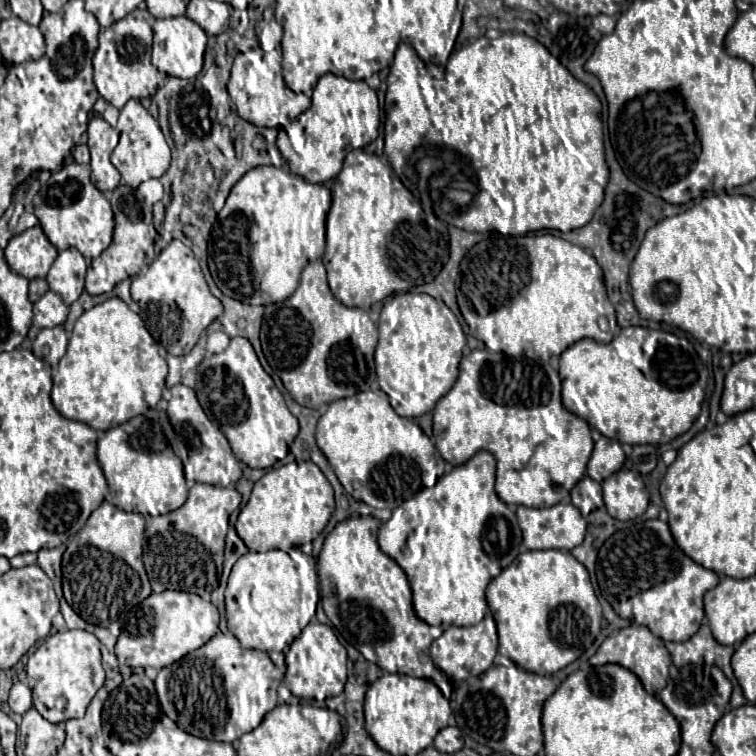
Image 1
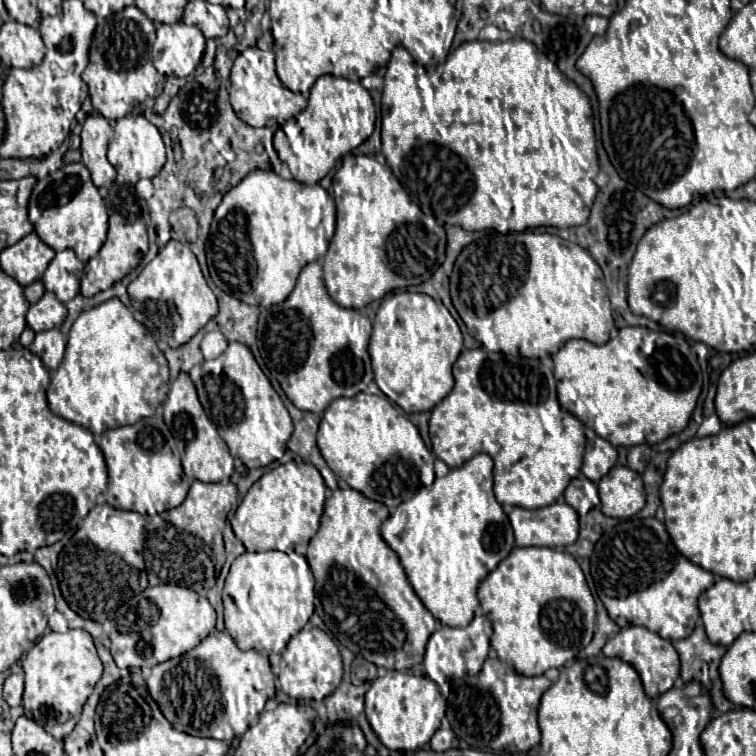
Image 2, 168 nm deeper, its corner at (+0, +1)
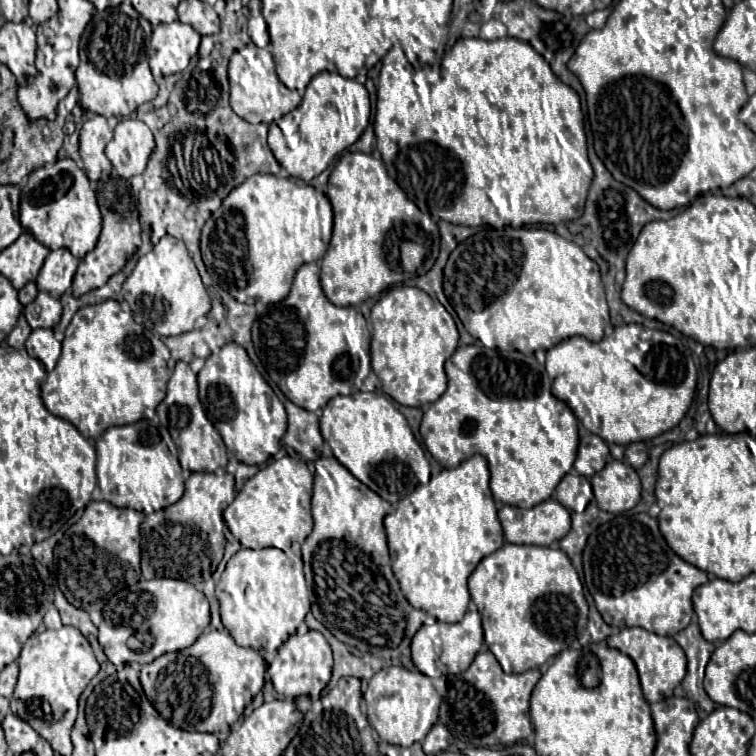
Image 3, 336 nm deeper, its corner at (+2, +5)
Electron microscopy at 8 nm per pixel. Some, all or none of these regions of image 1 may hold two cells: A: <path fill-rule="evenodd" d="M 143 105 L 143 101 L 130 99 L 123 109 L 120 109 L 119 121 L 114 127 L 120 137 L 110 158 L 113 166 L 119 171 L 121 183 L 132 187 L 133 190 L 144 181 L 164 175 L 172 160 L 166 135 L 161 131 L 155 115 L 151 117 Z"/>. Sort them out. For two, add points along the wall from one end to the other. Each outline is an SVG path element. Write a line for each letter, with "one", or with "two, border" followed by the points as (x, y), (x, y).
A: one

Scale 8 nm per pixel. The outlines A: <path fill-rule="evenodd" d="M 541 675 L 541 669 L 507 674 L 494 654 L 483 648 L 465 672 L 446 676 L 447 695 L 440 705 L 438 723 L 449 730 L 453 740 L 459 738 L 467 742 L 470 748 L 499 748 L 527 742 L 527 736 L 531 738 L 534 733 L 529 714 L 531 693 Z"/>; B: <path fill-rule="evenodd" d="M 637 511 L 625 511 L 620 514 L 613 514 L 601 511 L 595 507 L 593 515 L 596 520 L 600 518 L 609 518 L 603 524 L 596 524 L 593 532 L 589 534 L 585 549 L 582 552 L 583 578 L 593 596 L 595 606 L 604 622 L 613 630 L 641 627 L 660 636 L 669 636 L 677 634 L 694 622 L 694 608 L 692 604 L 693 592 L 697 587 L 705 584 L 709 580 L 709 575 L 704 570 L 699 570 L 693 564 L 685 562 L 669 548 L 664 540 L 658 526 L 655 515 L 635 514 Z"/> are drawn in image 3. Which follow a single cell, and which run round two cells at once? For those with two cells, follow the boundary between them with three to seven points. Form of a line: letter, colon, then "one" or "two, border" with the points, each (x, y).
A: one
B: one

